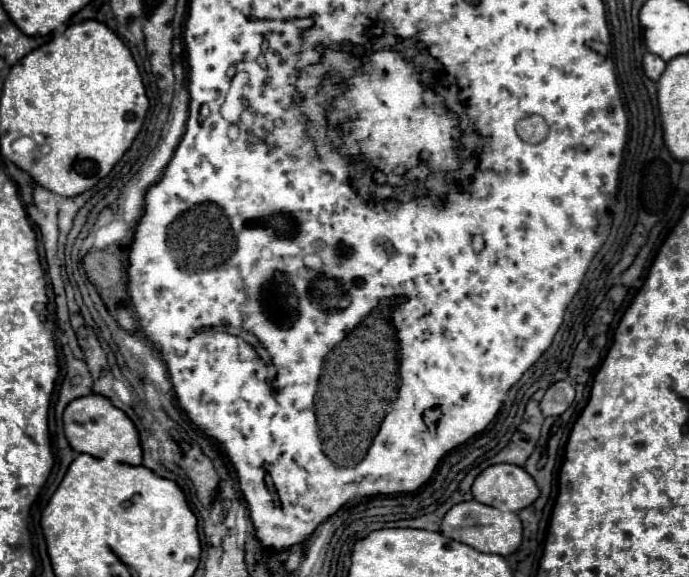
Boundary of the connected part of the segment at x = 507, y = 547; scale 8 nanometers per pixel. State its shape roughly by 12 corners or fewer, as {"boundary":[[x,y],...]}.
{"boundary":[[479,501],[455,505],[445,537],[481,553],[515,553],[517,513]]}

